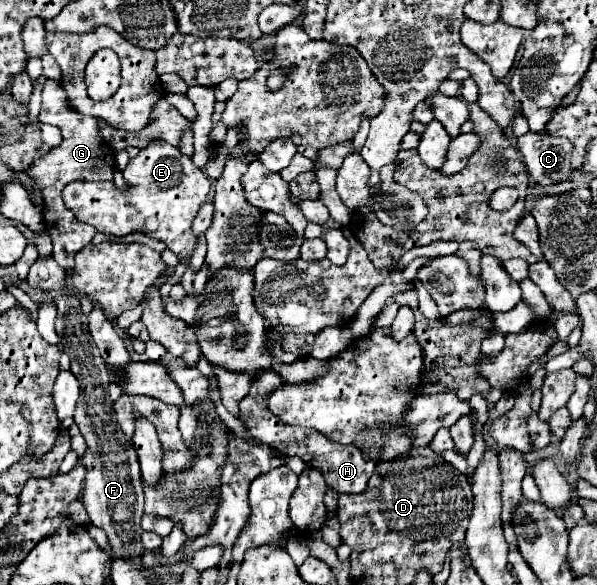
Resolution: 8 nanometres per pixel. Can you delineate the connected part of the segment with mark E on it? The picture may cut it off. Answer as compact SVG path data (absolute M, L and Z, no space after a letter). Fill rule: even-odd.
M155 140L143 148L139 156L129 160L127 168L122 171L127 184L125 190L119 190L113 181L71 182L63 188L65 206L79 222L91 224L103 234L121 238L131 232L145 232L167 244L167 248L179 260L191 256L197 244L197 236L193 234L191 224L201 204L205 204L209 198L209 178L191 162L191 158L163 140Z

